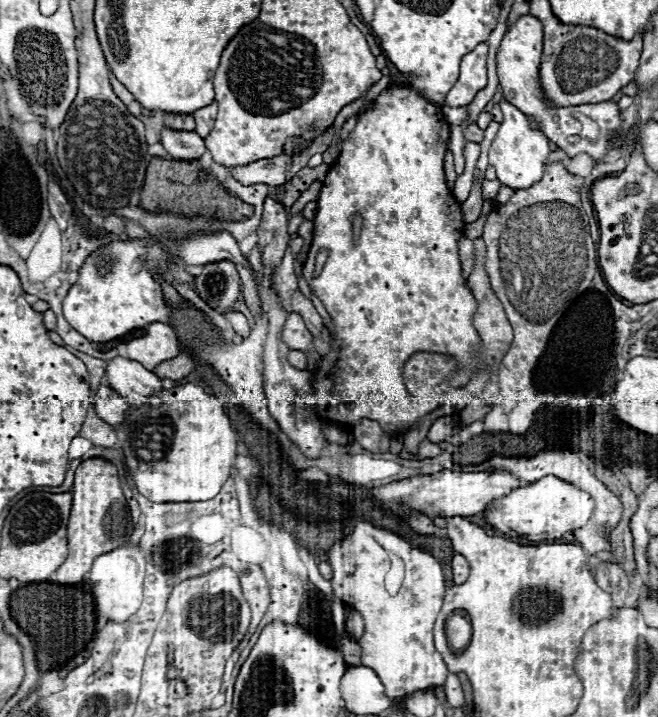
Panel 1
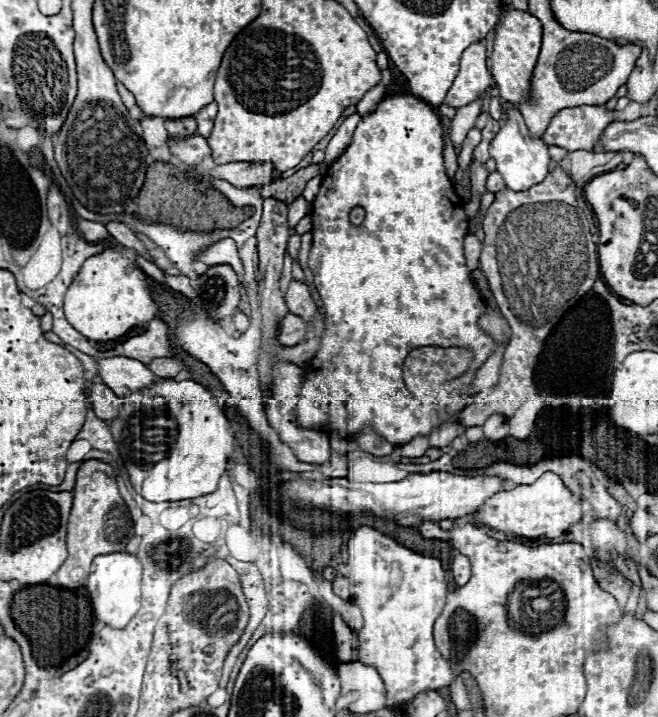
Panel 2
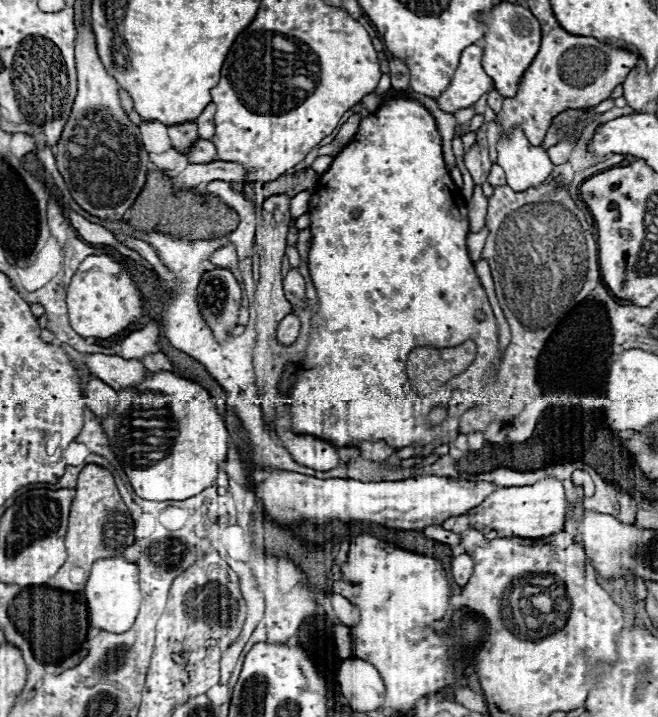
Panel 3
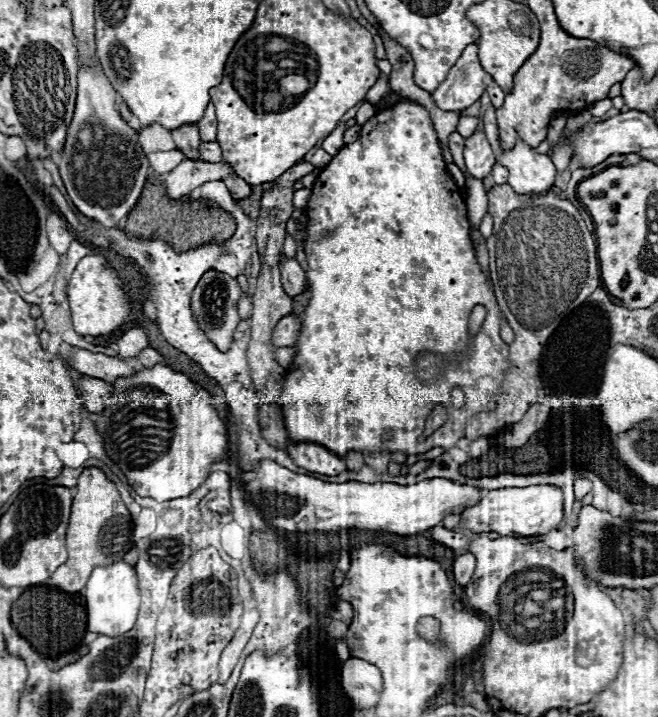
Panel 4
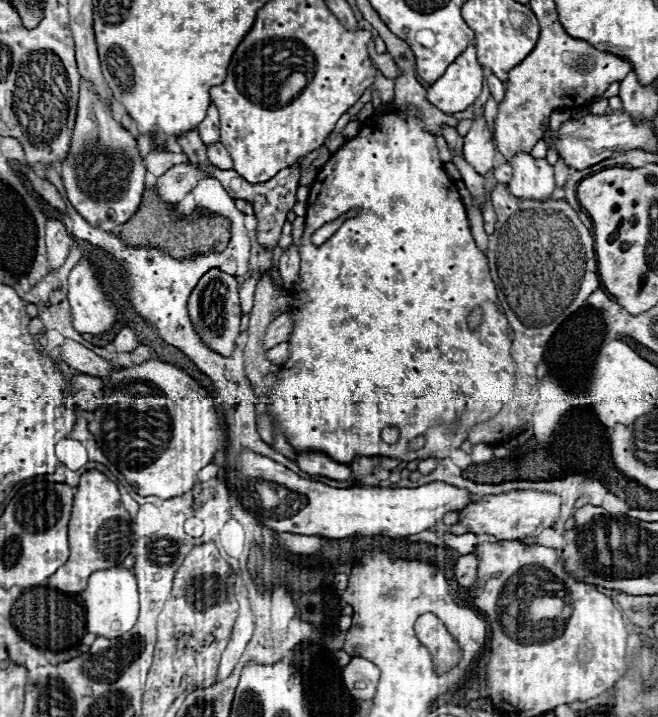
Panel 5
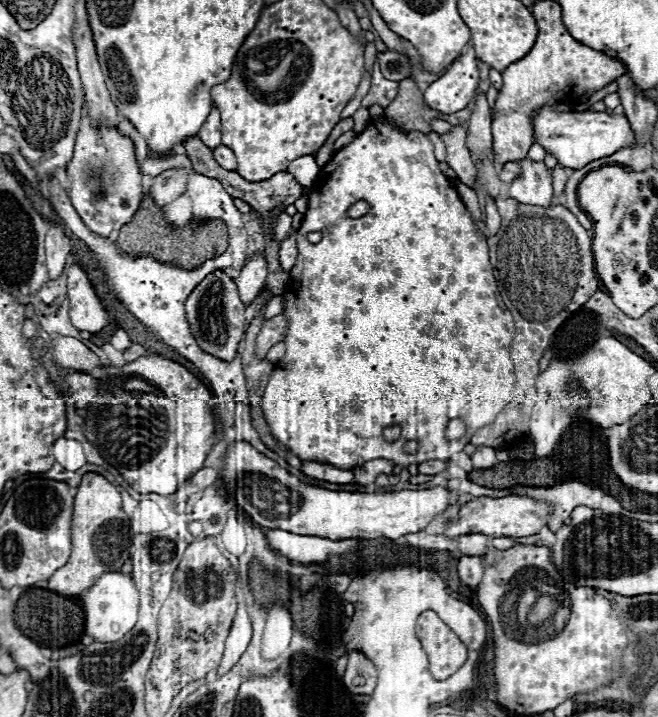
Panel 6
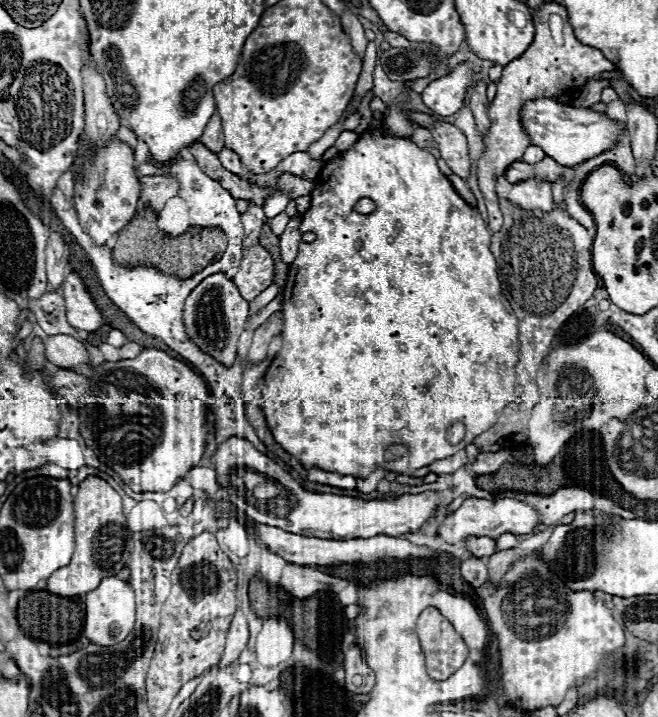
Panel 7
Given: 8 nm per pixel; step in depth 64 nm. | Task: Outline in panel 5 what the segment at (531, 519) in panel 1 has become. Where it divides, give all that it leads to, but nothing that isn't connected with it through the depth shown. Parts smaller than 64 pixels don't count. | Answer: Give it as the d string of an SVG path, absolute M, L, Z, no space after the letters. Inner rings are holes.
M512 490L502 494L488 494L478 502L468 504L460 510L458 524L450 526L452 534L492 534L498 540L520 540L526 536L538 536L542 530L552 528L552 524L560 518L560 496L552 492L536 492L536 490Z

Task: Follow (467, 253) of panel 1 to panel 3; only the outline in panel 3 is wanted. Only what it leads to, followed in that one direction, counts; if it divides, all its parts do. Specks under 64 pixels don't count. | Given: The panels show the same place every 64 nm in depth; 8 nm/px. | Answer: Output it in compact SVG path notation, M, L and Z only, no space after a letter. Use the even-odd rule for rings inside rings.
M484 228L482 232L478 232L476 236L468 236L468 256L472 260L472 264L476 264L480 260L480 254L482 254L482 248L484 248L484 240L488 236L488 230Z

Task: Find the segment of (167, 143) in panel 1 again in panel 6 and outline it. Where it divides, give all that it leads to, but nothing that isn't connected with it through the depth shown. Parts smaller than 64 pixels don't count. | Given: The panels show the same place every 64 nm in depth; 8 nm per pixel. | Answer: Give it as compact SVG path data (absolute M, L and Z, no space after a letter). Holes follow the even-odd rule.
M220 144L220 148L214 148L212 154L214 154L214 160L216 160L224 170L236 170L236 158L234 158L234 154L232 154L230 148L226 148L226 146Z

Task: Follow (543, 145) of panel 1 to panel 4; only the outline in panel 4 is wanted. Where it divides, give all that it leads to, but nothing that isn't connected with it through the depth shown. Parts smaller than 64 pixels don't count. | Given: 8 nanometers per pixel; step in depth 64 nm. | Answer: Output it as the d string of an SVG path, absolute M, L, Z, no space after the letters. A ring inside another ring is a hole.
M516 140L514 148L502 150L498 164L508 168L508 184L514 188L516 194L542 194L554 186L556 168L546 154L538 154L536 148L530 148L524 140Z

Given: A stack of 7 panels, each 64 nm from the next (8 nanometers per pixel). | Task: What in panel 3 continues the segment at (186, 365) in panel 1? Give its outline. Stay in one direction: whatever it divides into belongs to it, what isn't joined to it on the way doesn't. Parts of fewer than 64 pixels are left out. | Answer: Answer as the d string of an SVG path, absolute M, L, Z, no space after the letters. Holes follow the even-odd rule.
M150 354L142 362L148 372L174 372L174 364L164 354Z

